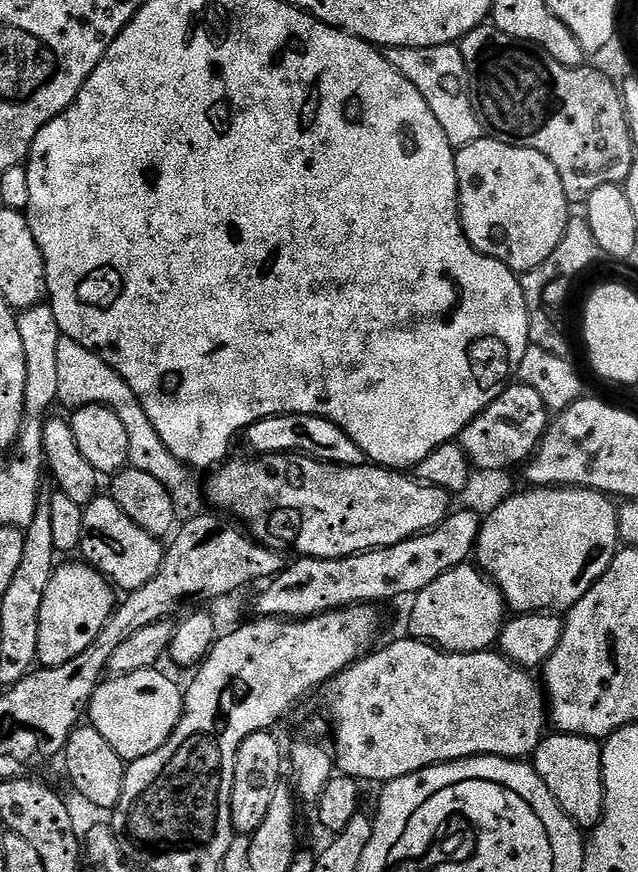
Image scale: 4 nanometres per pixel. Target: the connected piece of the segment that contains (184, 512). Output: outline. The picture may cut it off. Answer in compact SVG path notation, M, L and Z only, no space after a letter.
M61 338L58 342L58 401L65 404L68 410L86 408L92 405L114 410L118 418L122 418L122 426L126 426L126 438L128 439L128 464L131 467L149 472L158 482L168 487L170 502L174 502L174 514L177 521L193 520L206 512L206 492L195 480L193 469L183 464L158 438L158 430L146 418L146 410L138 402L138 398L126 386L126 382L113 368L106 366L98 354L86 350L86 346L78 346L78 342L67 338Z

